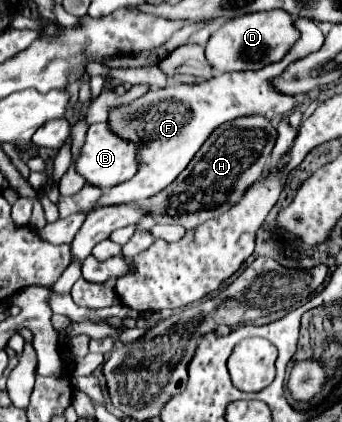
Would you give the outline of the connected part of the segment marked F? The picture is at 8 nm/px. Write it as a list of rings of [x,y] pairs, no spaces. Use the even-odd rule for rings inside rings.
[[[305,17],[295,19],[295,29],[299,31],[297,43],[277,63],[271,63],[257,71],[223,73],[219,77],[213,77],[195,85],[167,85],[163,89],[145,93],[133,103],[111,109],[107,125],[111,133],[115,133],[117,137],[137,147],[139,165],[137,165],[137,173],[131,179],[105,191],[103,197],[97,201],[95,209],[107,207],[107,205],[143,203],[145,199],[163,191],[189,165],[189,161],[205,143],[205,139],[211,135],[211,131],[219,127],[221,123],[233,121],[235,117],[243,117],[243,115],[255,115],[255,113],[267,115],[271,111],[277,115],[285,115],[293,111],[297,107],[297,99],[277,93],[269,85],[269,79],[279,75],[291,61],[319,49],[325,39],[321,29],[311,19],[305,19]]]

